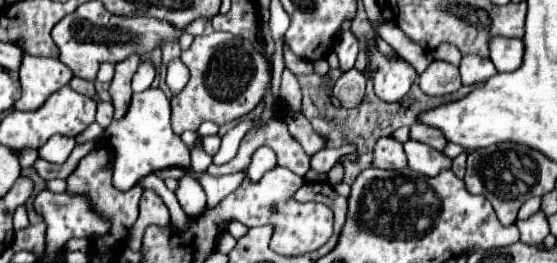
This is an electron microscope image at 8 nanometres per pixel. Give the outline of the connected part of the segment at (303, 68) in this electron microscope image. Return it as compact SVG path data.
M284 45L284 61L286 61L286 67L288 67L296 77L298 77L298 75L308 75L308 73L314 71L314 69L312 69L312 63L308 63L306 59L300 59L300 57L296 57L294 53L290 53L286 45Z

